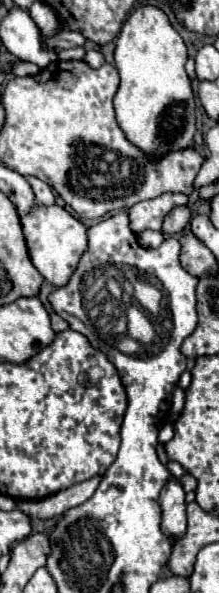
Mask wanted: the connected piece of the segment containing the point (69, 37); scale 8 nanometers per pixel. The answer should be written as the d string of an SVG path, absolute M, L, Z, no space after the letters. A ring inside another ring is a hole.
M62 29L54 39L48 39L42 49L46 51L60 51L60 49L72 49L72 47L82 47L86 41L86 37L78 31L70 31L70 29Z

